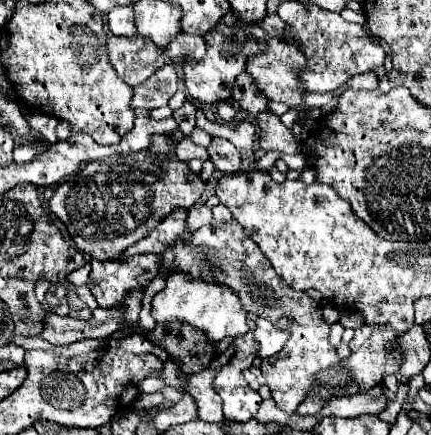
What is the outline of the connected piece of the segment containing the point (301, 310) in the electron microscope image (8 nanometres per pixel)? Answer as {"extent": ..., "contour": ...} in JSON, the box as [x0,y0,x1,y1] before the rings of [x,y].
{"extent":[173,219,359,413],"contour":[[[233,219],[229,223],[217,223],[213,221],[211,225],[201,227],[195,231],[195,235],[187,243],[175,243],[175,263],[173,271],[185,271],[191,273],[193,277],[201,277],[205,281],[215,281],[231,287],[245,310],[258,317],[273,321],[279,329],[291,331],[291,337],[287,345],[271,359],[263,359],[262,374],[267,379],[267,385],[273,393],[273,399],[279,409],[285,413],[295,413],[295,409],[305,401],[310,393],[320,392],[330,399],[330,386],[335,383],[343,389],[345,395],[355,395],[359,393],[359,385],[355,385],[353,377],[345,379],[335,379],[326,377],[319,379],[317,373],[321,369],[335,367],[339,369],[341,359],[335,351],[335,347],[329,343],[329,325],[323,319],[323,309],[317,301],[313,301],[307,293],[291,289],[277,273],[271,269],[271,263],[267,257],[261,253],[261,249],[247,239],[243,233],[243,227]]]}

